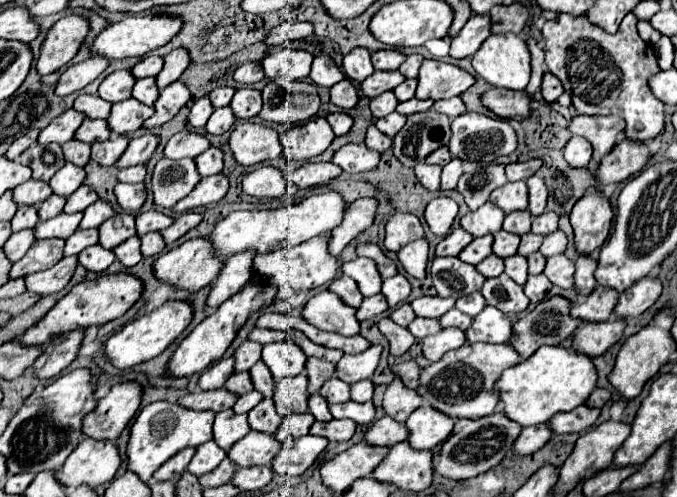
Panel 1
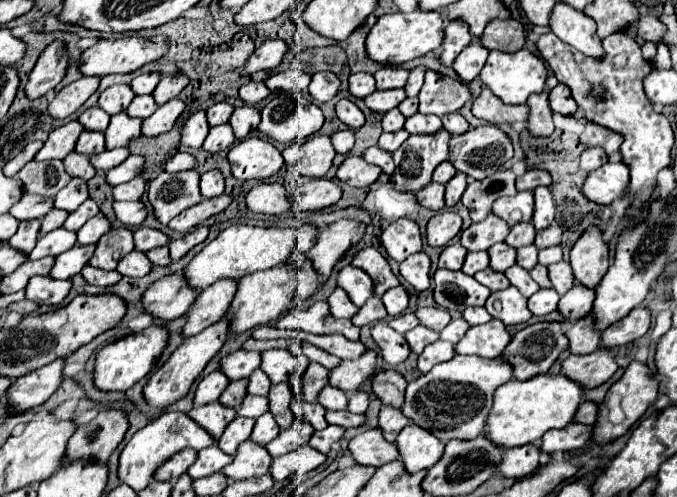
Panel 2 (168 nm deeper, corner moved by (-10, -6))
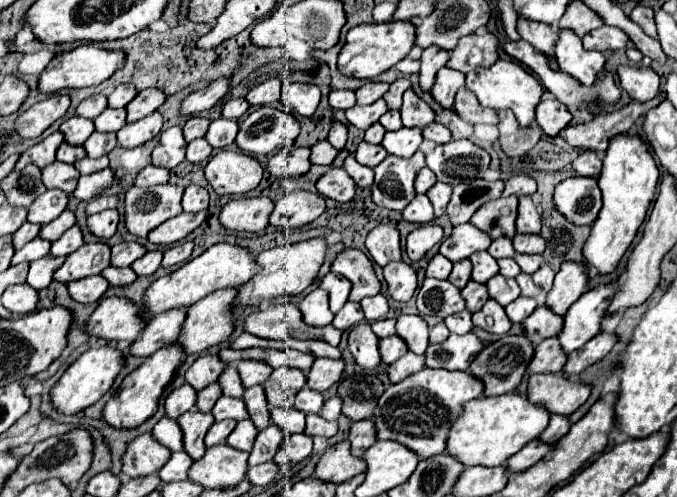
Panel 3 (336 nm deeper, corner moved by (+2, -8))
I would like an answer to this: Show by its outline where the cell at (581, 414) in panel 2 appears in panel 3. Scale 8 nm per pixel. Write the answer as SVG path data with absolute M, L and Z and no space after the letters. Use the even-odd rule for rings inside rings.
M552 415L550 425L544 429L544 435L540 435L542 441L554 445L562 435L566 435L570 429L570 417L566 415Z

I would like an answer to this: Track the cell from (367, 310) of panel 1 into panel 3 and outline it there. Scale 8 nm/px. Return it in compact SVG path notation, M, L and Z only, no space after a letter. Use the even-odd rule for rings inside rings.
M348 301L348 303L336 313L332 325L334 325L336 329L342 329L342 331L344 331L344 329L354 327L354 325L358 325L358 323L362 323L362 321L364 321L364 313L362 313L360 303Z

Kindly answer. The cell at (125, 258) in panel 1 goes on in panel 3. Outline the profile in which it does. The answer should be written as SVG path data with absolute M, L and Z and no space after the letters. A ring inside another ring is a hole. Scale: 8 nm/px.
M106 267L106 271L102 273L110 285L116 285L116 287L122 287L122 285L128 285L132 283L138 275L132 271L132 267Z

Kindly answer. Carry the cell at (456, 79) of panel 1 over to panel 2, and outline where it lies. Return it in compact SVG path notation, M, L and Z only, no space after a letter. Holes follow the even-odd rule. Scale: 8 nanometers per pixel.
M426 71L426 79L418 99L418 113L444 117L448 113L456 113L470 99L470 91L462 81L442 77L434 71Z

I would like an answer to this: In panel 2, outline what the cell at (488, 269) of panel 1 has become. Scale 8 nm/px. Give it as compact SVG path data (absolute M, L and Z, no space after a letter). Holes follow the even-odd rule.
M484 269L484 271L476 273L474 279L478 283L482 283L484 287L488 287L490 291L500 291L500 289L506 289L510 285L510 281L504 277L504 273L496 273L492 269Z

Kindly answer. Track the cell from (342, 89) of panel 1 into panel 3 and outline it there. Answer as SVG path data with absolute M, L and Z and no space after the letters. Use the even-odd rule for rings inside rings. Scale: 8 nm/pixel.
M332 121L332 127L330 127L330 133L328 133L328 141L336 147L336 149L342 149L344 143L346 143L346 135L348 135L348 127L340 121Z

